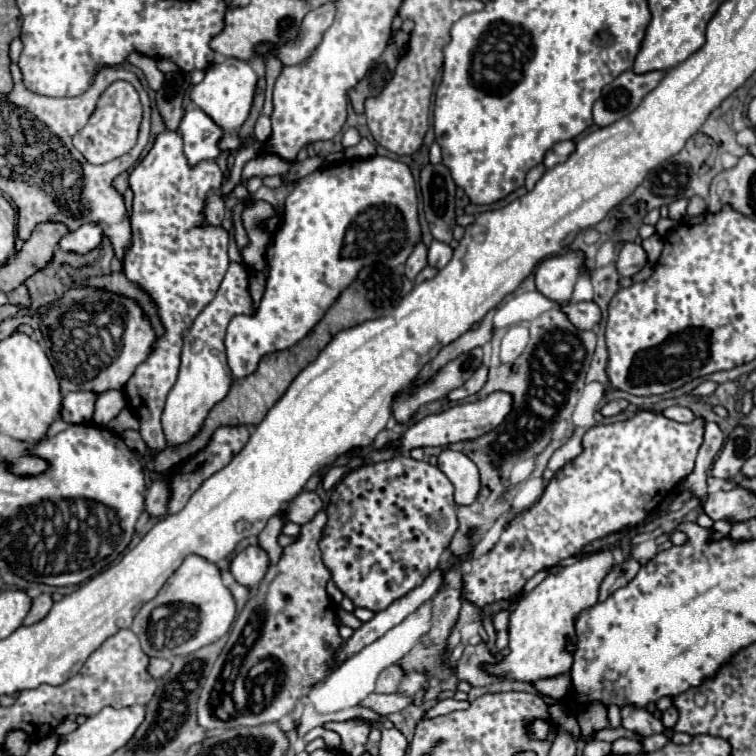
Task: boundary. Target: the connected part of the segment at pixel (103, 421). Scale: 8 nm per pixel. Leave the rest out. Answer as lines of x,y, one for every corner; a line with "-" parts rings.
107,390
105,394
101,394
97,398
93,422
99,426
107,426
123,408
125,408
125,402
123,402
121,392
119,390

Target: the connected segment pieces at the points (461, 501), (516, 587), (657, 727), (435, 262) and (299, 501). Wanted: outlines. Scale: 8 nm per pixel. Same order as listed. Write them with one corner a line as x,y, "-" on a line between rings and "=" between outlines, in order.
443,450
439,456
439,470
455,486
455,504
469,506
479,494
479,472
477,466
463,454
453,450
=
641,410
629,420
615,424
599,424
593,426
583,436
583,452
579,458
561,468
555,478
545,488
541,500
529,510
521,512
503,532
493,550
479,560
471,560
463,566
463,598
471,600
477,606
487,606
495,600
511,598
517,594
525,582
535,576
539,570
559,564
565,558
579,554
593,540
605,538
627,524
637,524
655,510
661,500
683,482
695,466
697,450
703,442
703,424
705,420
697,418
691,424
679,424
675,420
665,418
663,414
655,414
649,410
=
625,706
621,710
621,716
623,716
623,726
627,730
639,732
643,736
653,736
653,734
663,734
665,732
663,722
659,718
651,716
645,708
643,710
635,710
635,708
=
433,240
433,244
429,246
429,256
427,256
427,262
429,262
429,266
439,268
439,270
441,270
441,268
449,262
449,258
451,258
451,256
453,256
453,248
451,248
449,244
=
301,492
285,508
285,520
287,522
297,522
297,524
311,522
321,508
323,508
323,502
315,492

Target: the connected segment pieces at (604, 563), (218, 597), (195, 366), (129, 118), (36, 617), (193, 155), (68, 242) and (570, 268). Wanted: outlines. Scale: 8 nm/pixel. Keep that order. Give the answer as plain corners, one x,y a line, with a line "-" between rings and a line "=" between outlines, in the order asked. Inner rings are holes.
599,552
575,562
573,566
565,566
557,574
547,576
535,590
519,600
517,608
509,616
509,654
505,654
495,664
481,664
481,668
491,676
529,684
567,674
573,658
563,648
565,636
575,634
575,616
597,604
599,584
611,566
613,554
=
191,554
189,558
185,558
185,562
173,572
173,576
163,584
163,588
159,590
159,594
147,602
139,614
135,616
133,620
133,626
131,630
137,634
139,642
141,642
141,648
145,654
151,654
151,656
161,656
161,658
171,658
171,656
177,656
177,654
191,654
193,650
199,650
203,646
209,646
213,642
217,642
221,636
225,636
229,632
229,626
233,624
233,618
235,618
235,600
231,596
231,592
223,586
221,582
221,570
217,568
217,564
211,564
195,554
-
163,604
185,604
185,606
193,606
197,608
199,612
199,628
197,628
197,634
193,634
187,642
183,642
181,646
175,646
175,648
167,648
167,650
153,650
151,644
149,644
149,638
147,638
147,626
149,626
149,616
151,616
151,610
157,608
157,606
163,606
=
231,262
229,270
209,306
195,318
193,326
185,332
185,344
181,352
181,370
175,386
167,396
167,404
161,416
163,434
167,438
167,446
181,446
201,430
205,422
205,414
229,394
229,386
233,382
231,370
225,358
223,336
229,320
235,314
251,314
251,296
247,292
247,270
241,264
=
113,82
97,100
97,108
87,124
73,136
73,146
87,158
87,162
103,164
127,154
137,142
137,130
141,124
141,102
137,90
129,82
=
49,594
37,596
37,598
33,600
33,606
31,606
31,610
29,610
29,614
27,614
27,618
25,618
23,624
25,624
25,626
31,626
31,624
39,622
41,618
45,618
45,616
49,614
51,606
53,606
53,600
51,600
=
187,110
179,124
179,132
183,134
185,156
191,166
203,160
217,160
221,154
219,140
223,138
223,130
203,110
=
83,224
79,230
69,232
67,236
61,238
59,248
65,252
75,252
75,254
87,254
95,248
101,246
103,240
103,230
97,224
=
569,250
567,254
545,258
535,270
535,284
543,296
563,304
573,298
573,286
583,276
589,276
585,254

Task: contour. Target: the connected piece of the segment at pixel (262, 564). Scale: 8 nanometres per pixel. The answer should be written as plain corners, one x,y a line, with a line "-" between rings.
249,546
235,556
229,570
239,584
253,590
255,586
261,584
261,578
265,578
267,568
269,568
269,558
265,550
259,546

